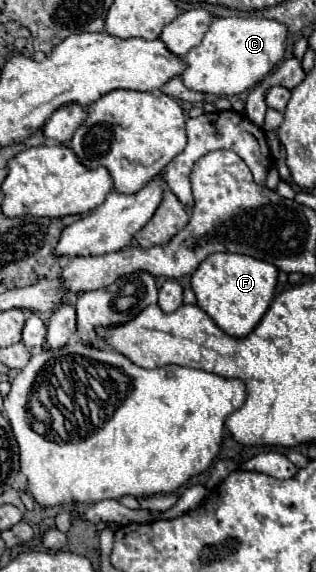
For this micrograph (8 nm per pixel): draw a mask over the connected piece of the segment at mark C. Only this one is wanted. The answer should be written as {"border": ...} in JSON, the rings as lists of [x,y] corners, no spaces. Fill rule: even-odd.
{"border":[[[218,17],[212,21],[202,43],[194,47],[184,61],[188,69],[180,75],[192,91],[212,95],[240,95],[260,83],[282,61],[286,53],[288,29],[276,19],[262,17]]]}

